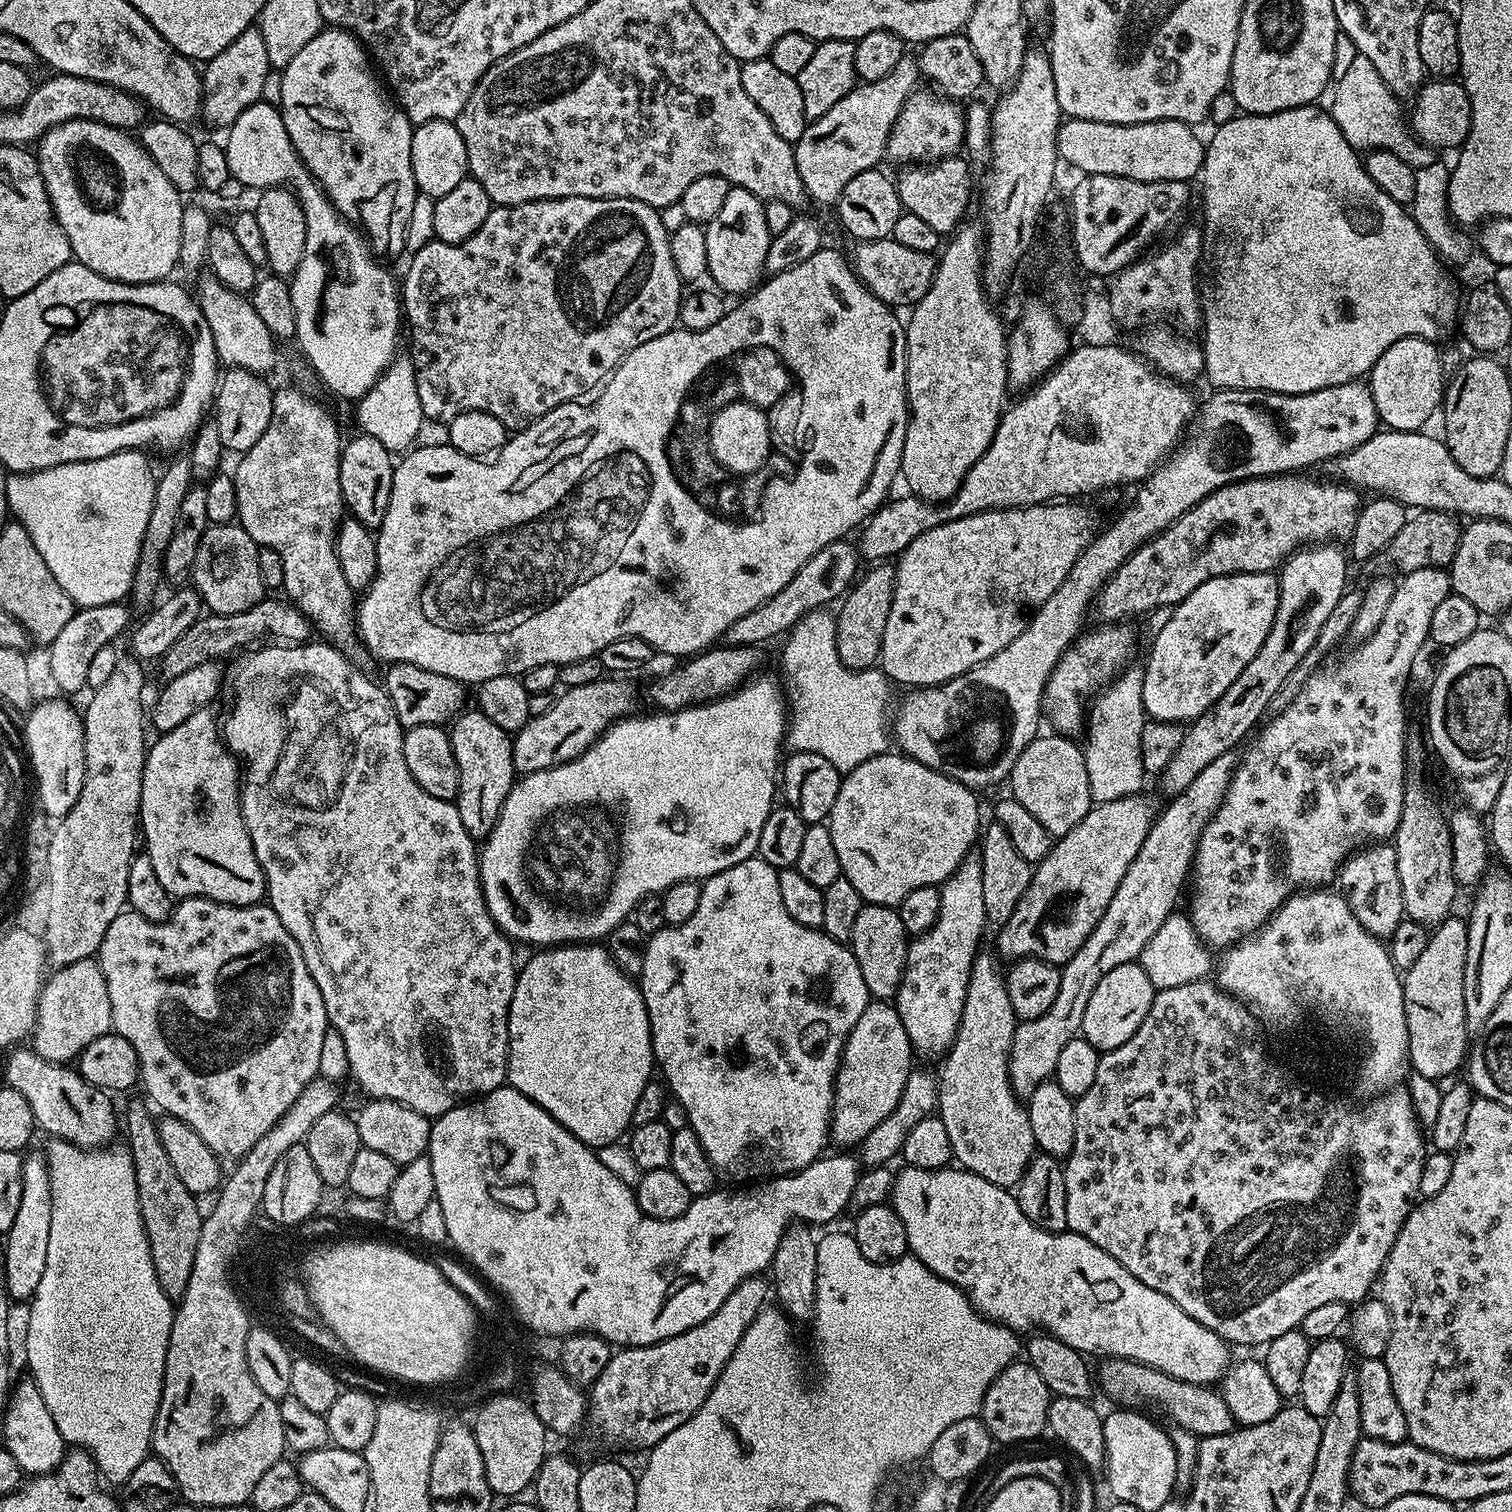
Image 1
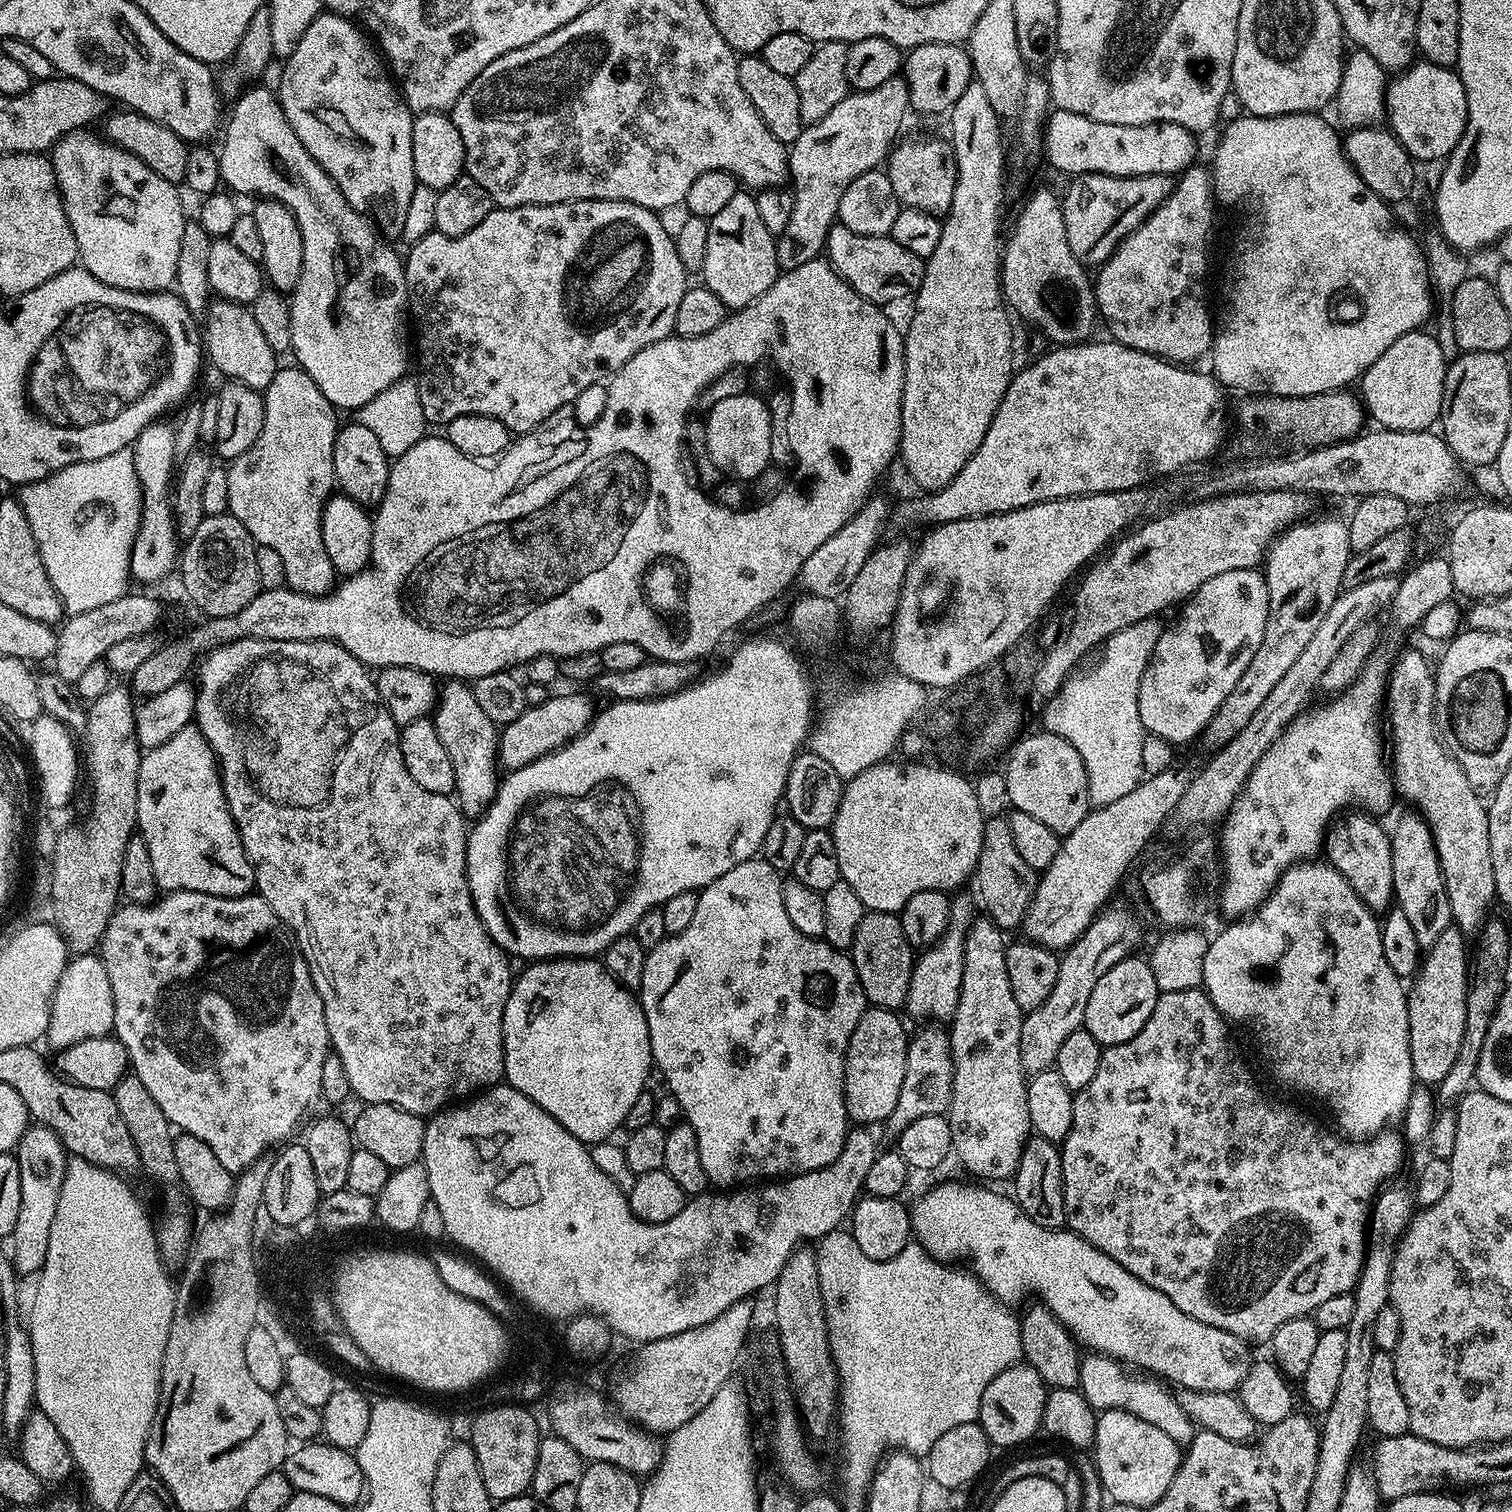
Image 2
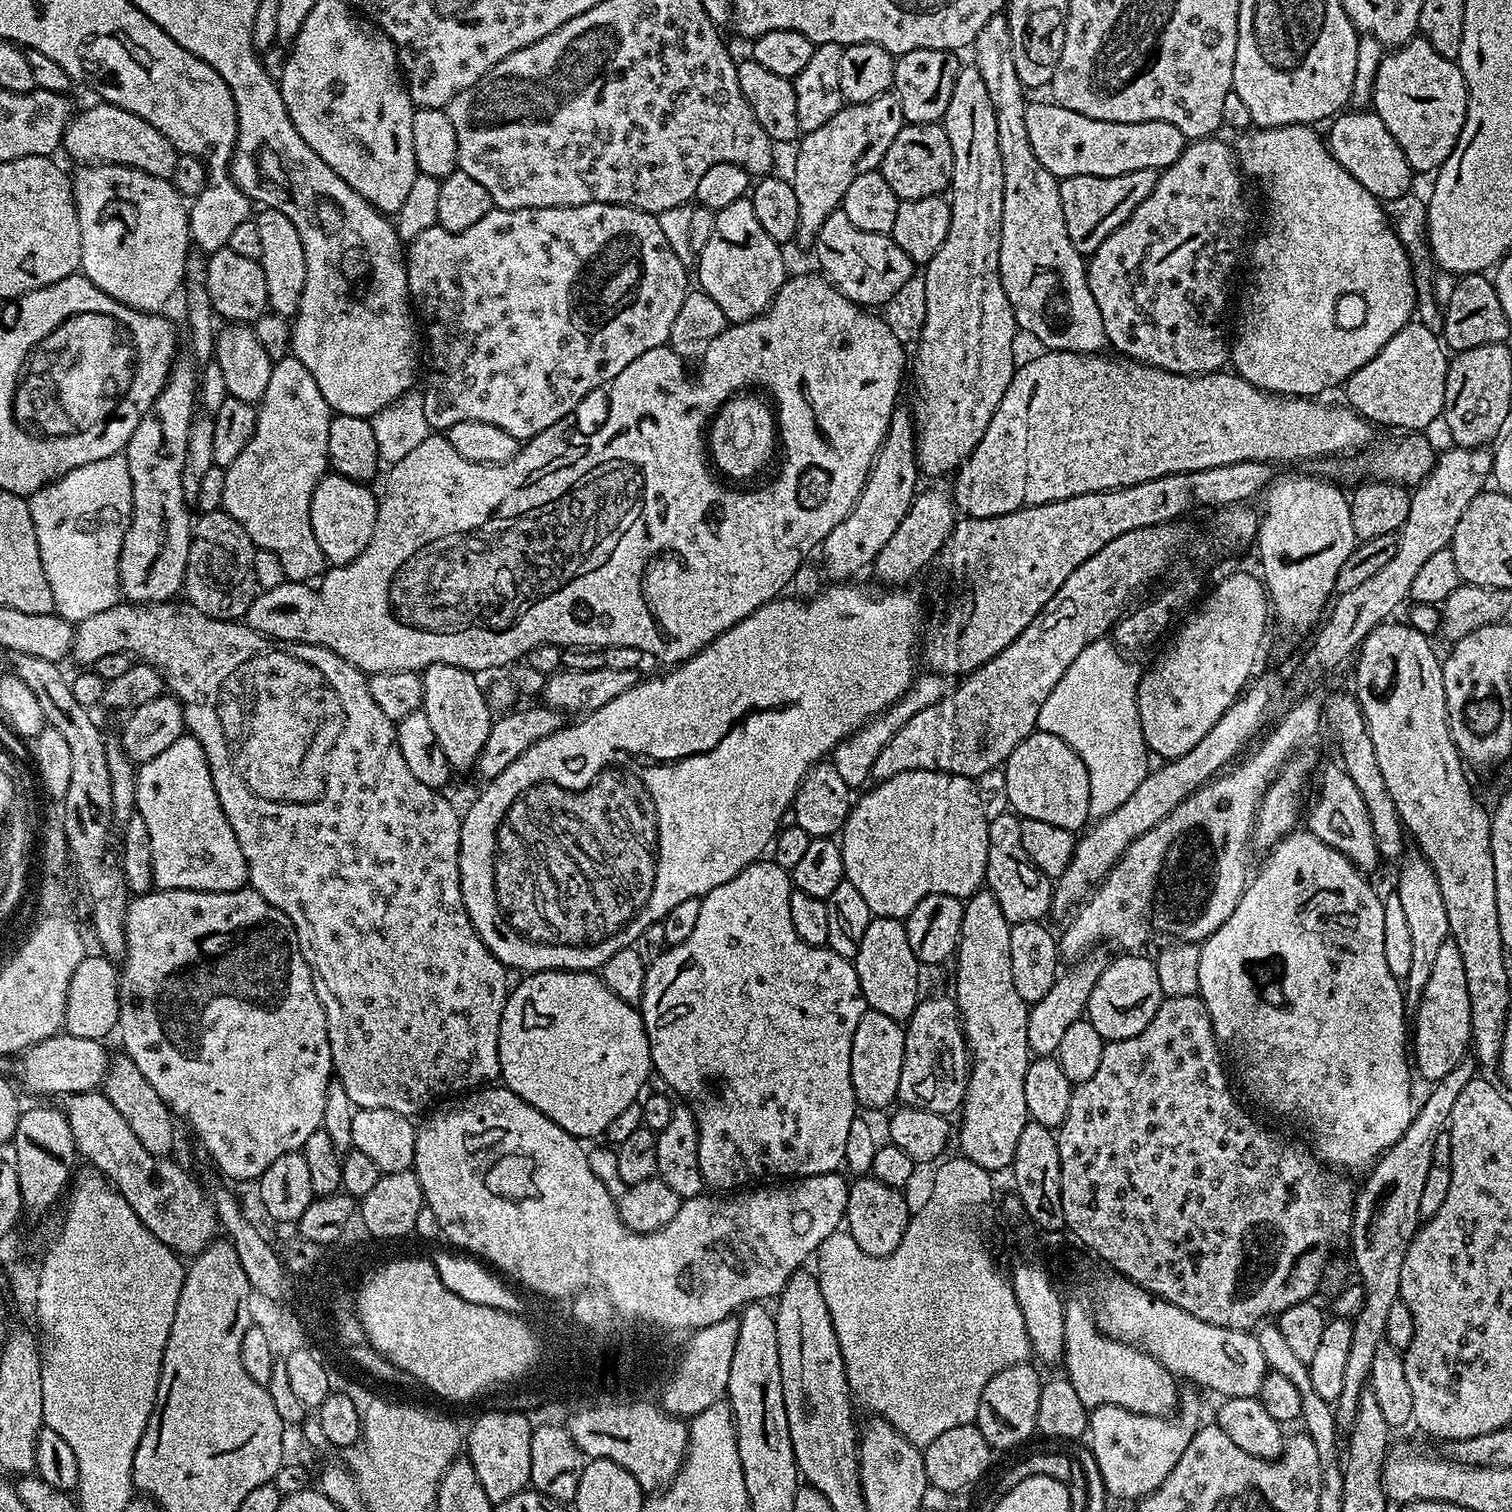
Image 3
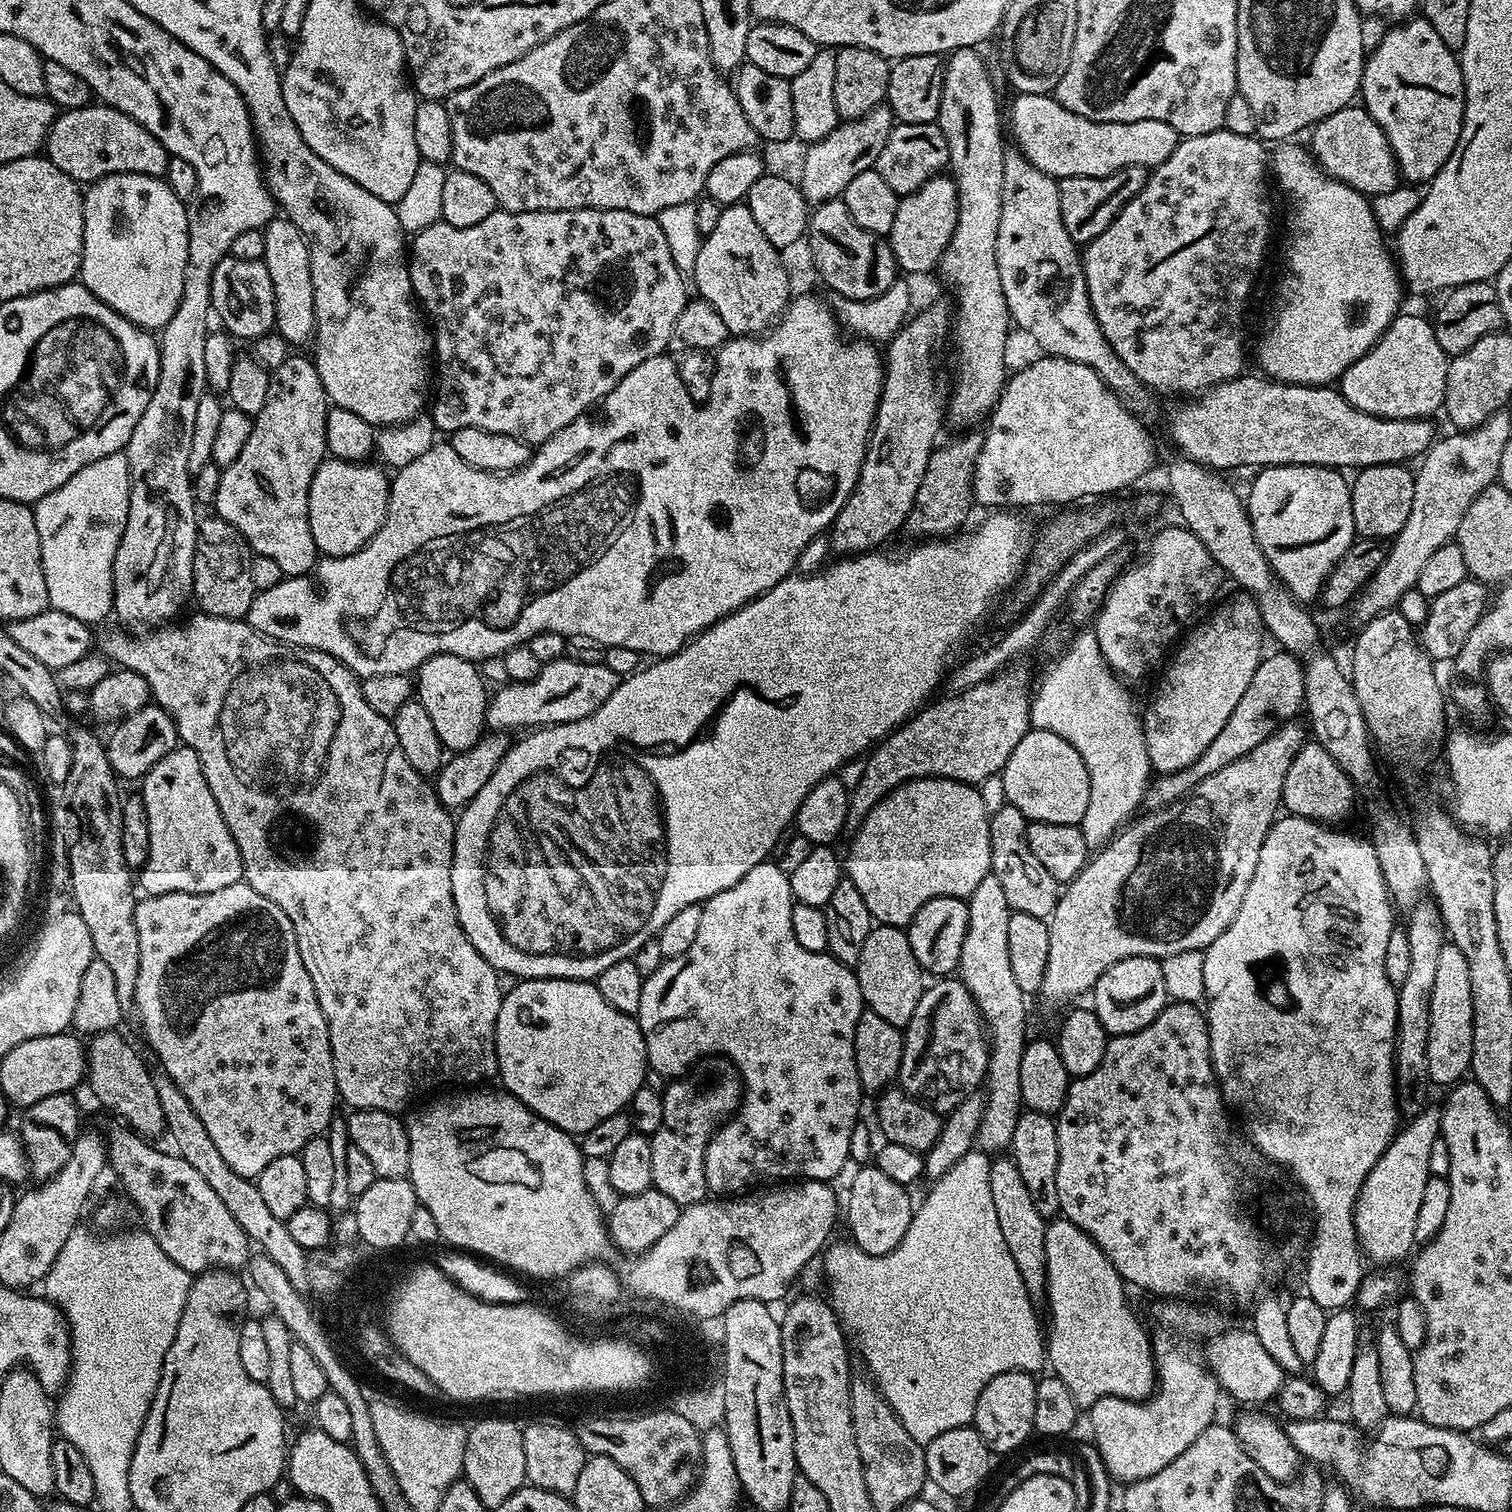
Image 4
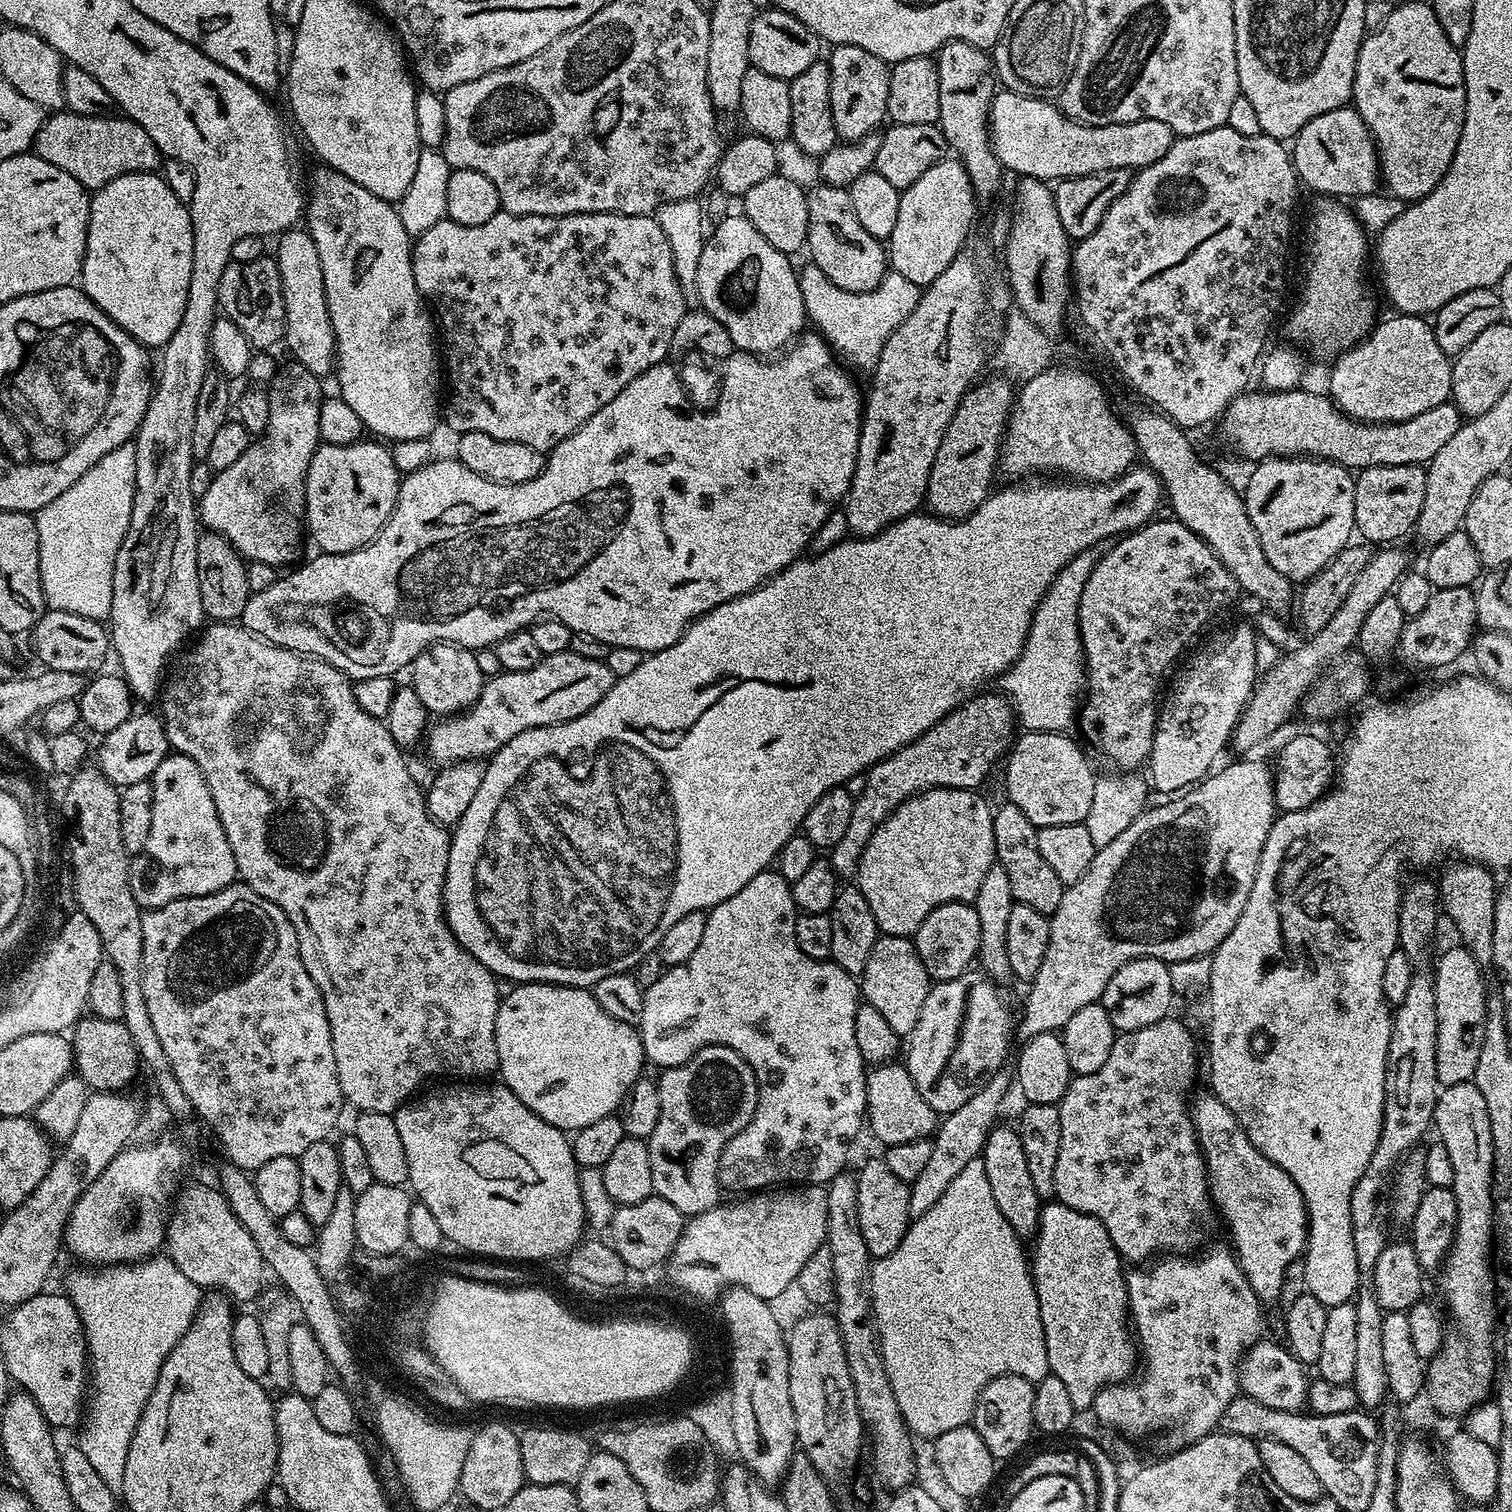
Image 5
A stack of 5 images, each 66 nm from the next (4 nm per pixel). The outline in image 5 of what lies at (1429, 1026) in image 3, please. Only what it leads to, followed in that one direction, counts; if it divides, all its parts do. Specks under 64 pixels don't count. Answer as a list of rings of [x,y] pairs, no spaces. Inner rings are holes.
[[[1455,946],[1456,948],[1448,948],[1440,956],[1440,961],[1434,967],[1434,987],[1436,997],[1438,998],[1438,1040],[1436,1042],[1436,1069],[1438,1070],[1438,1078],[1441,1085],[1447,1086],[1450,1084],[1466,1084],[1471,1081],[1474,1074],[1474,1066],[1478,1066],[1478,1053],[1482,1048],[1482,1034],[1484,1033],[1485,1014],[1487,1012],[1487,997],[1488,992],[1484,990],[1484,978],[1480,974],[1482,966],[1477,963],[1476,959],[1469,954],[1467,948],[1463,946]]]

